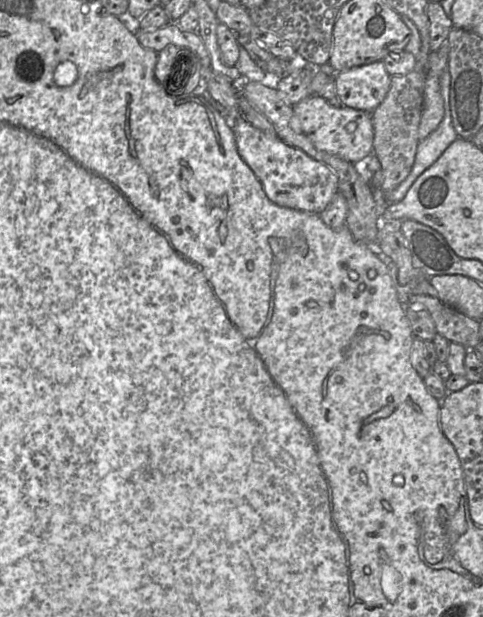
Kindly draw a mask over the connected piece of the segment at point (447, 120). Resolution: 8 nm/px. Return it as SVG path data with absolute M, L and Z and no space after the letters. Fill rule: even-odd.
M448 67L443 69L440 75L440 90L444 107L444 117L441 123L429 136L420 140L415 162L406 179L394 190L385 195L382 195L380 190L374 190L377 192L377 201L382 196L387 203L402 201L416 179L439 159L452 142L459 138L452 124L450 111L450 73Z

